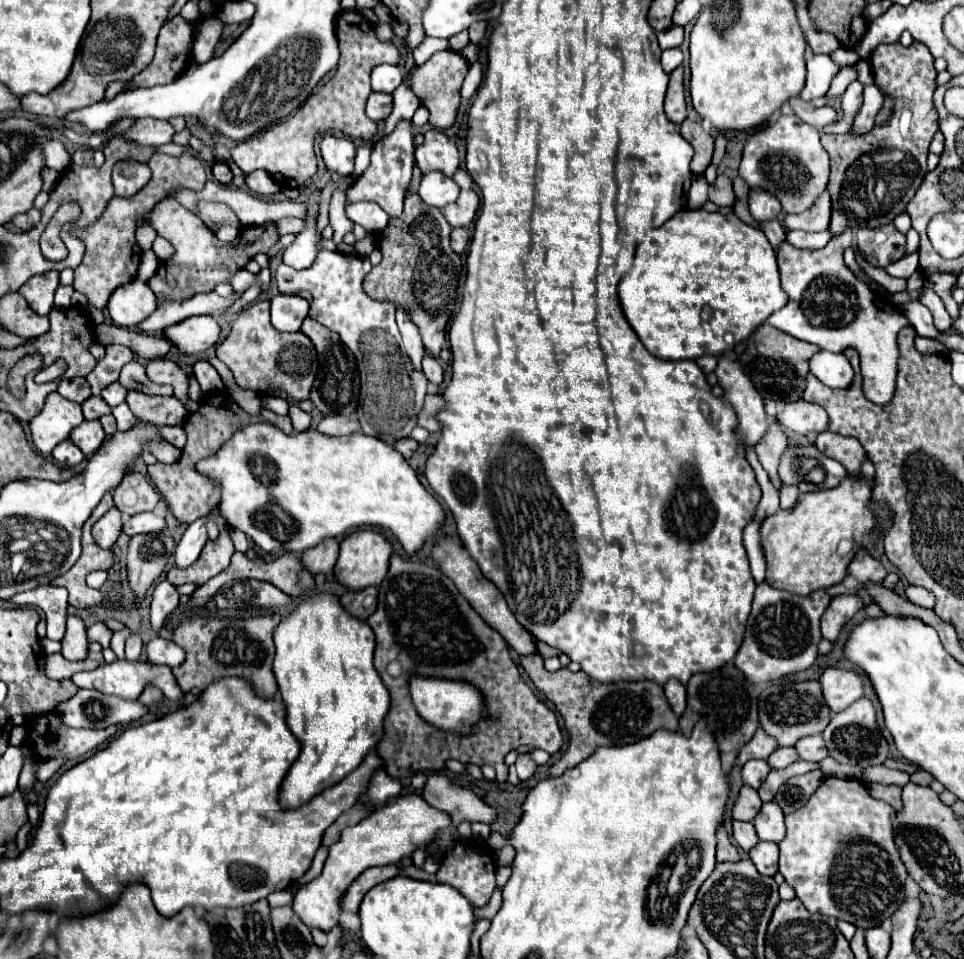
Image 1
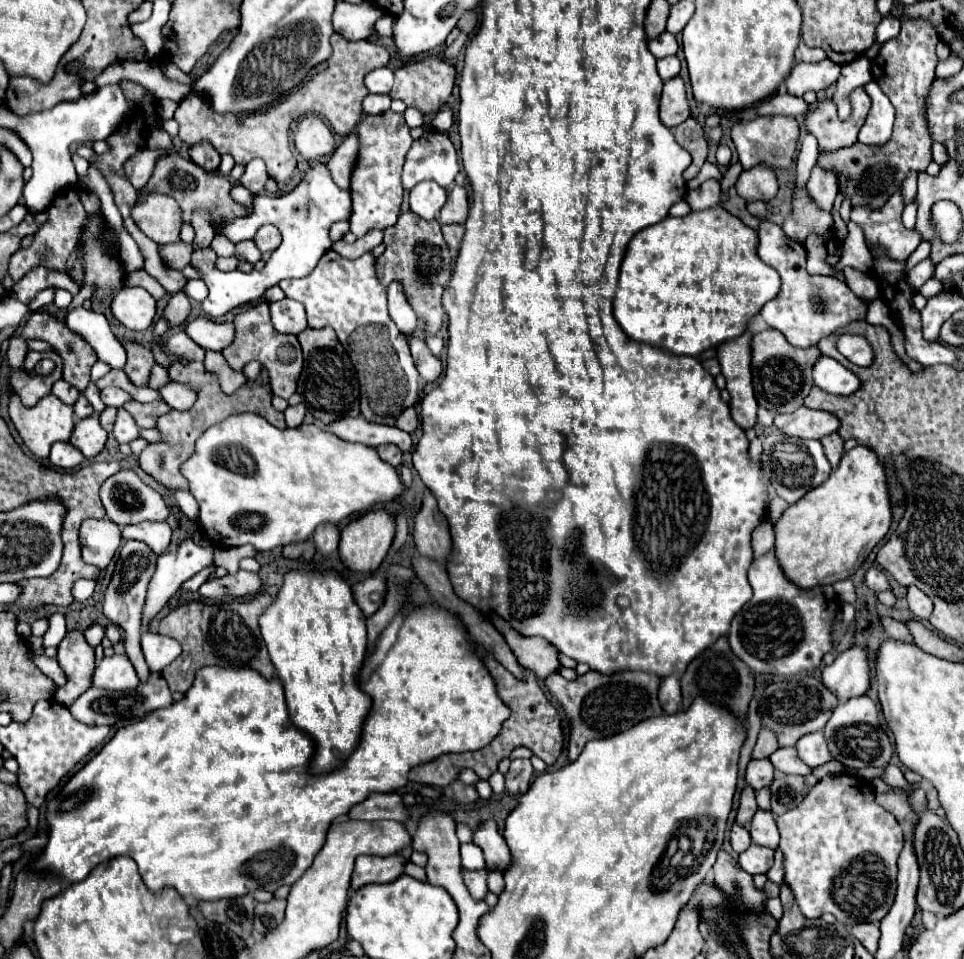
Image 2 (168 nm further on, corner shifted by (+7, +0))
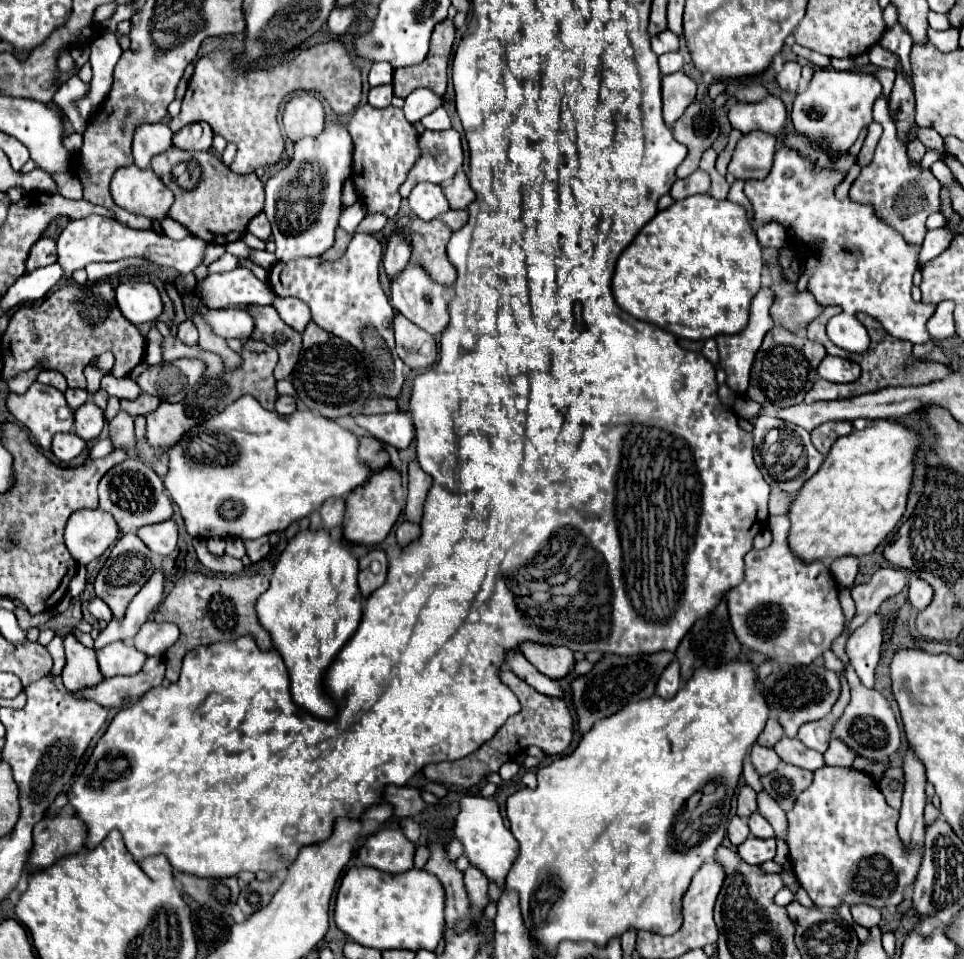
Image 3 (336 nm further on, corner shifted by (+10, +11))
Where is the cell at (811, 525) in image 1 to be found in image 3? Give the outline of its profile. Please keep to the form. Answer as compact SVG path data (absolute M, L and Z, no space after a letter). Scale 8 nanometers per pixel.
M876 420L872 426L868 426L868 428L860 430L860 432L854 430L852 434L838 438L838 440L834 442L830 454L826 456L824 464L820 466L820 470L818 470L818 472L802 486L802 490L792 498L790 510L788 510L788 514L786 514L788 520L790 520L790 524L792 524L792 526L790 526L790 532L788 532L788 546L790 546L790 550L792 550L802 562L806 562L806 564L816 562L816 560L832 562L832 560L842 558L842 556L856 556L856 558L860 558L860 556L864 556L864 554L870 554L870 552L886 538L886 534L898 524L898 520L902 518L902 514L904 514L904 510L906 510L906 500L908 500L908 492L910 492L910 482L912 482L912 458L914 458L914 450L918 448L918 444L920 444L918 436L916 436L914 432L910 432L908 428L900 426L896 420Z

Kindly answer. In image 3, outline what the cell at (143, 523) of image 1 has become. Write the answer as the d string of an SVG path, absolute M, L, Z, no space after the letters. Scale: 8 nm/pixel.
M164 520L160 524L148 524L136 530L136 536L156 554L168 556L178 542L178 530L174 520Z

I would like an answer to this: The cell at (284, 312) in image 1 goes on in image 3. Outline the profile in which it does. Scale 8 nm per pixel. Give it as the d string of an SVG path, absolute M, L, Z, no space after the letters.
M274 294L272 306L276 308L276 312L280 314L280 318L288 326L292 326L298 332L304 332L306 324L310 322L310 310L308 310L308 306L304 302L300 302L298 298L292 298L292 296L282 298L282 296Z

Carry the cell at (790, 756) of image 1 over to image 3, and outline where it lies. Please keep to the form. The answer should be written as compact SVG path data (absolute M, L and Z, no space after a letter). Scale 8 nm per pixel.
M784 736L774 746L774 750L784 762L794 764L794 766L804 768L804 770L818 770L820 766L824 766L824 756L816 750L806 748L798 738L786 738Z

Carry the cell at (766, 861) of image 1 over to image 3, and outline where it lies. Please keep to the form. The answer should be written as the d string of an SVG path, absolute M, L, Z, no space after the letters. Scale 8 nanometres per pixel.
M750 836L738 846L738 854L748 864L758 864L764 860L772 860L776 854L776 840L760 840L756 836Z

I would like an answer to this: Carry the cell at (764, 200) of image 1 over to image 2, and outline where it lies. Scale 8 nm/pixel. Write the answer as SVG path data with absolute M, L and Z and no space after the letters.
M755 165L751 169L745 169L737 183L737 193L745 201L771 201L777 193L777 177L773 169L767 169L767 165Z

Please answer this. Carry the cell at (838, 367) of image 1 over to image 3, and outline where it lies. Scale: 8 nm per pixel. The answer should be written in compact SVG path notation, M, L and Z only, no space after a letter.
M826 356L818 366L818 376L830 382L856 382L860 378L860 366L848 358Z

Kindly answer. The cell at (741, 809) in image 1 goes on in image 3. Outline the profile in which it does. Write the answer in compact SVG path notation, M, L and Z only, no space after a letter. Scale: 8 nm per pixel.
M746 784L746 786L742 786L742 790L738 794L738 810L736 810L736 814L746 820L752 812L756 812L756 792Z

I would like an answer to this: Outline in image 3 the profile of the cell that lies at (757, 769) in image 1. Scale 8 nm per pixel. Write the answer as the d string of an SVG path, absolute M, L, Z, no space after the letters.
M754 744L754 746L752 746L752 750L750 750L750 760L752 760L752 764L754 764L754 768L756 768L756 772L758 772L760 776L770 774L770 772L776 770L778 764L780 764L780 756L774 752L774 748L764 748L764 746L760 746L760 744Z

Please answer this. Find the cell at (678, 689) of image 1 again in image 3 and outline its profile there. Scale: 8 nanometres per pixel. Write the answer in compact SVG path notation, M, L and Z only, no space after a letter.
M672 660L656 684L656 694L660 698L674 698L678 688L680 688L680 664Z

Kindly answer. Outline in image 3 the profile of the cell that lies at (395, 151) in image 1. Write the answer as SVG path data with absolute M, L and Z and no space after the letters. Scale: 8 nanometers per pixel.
M370 104L356 108L348 122L348 132L354 142L352 182L358 198L366 206L366 214L384 214L386 218L394 218L402 200L398 192L400 182L404 182L412 162L418 158L418 132L404 118L402 108L372 108Z

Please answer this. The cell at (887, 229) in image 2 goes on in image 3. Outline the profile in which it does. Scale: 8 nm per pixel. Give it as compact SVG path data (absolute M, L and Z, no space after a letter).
M880 96L874 102L874 122L882 124L884 132L876 146L874 160L860 172L856 182L850 188L850 200L870 204L876 212L876 216L898 230L908 244L920 246L926 236L926 218L936 212L936 206L940 206L940 182L934 178L930 170L922 170L920 166L910 166L910 160L906 156L906 148L896 138L896 126L888 114L888 100L886 96Z

